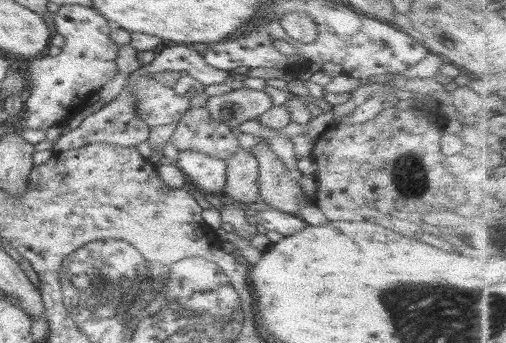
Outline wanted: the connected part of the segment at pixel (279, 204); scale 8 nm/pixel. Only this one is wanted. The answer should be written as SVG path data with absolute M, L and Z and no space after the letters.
M256 144L253 156L259 163L259 194L265 203L294 217L310 197L304 193L297 176L274 154L269 144Z

